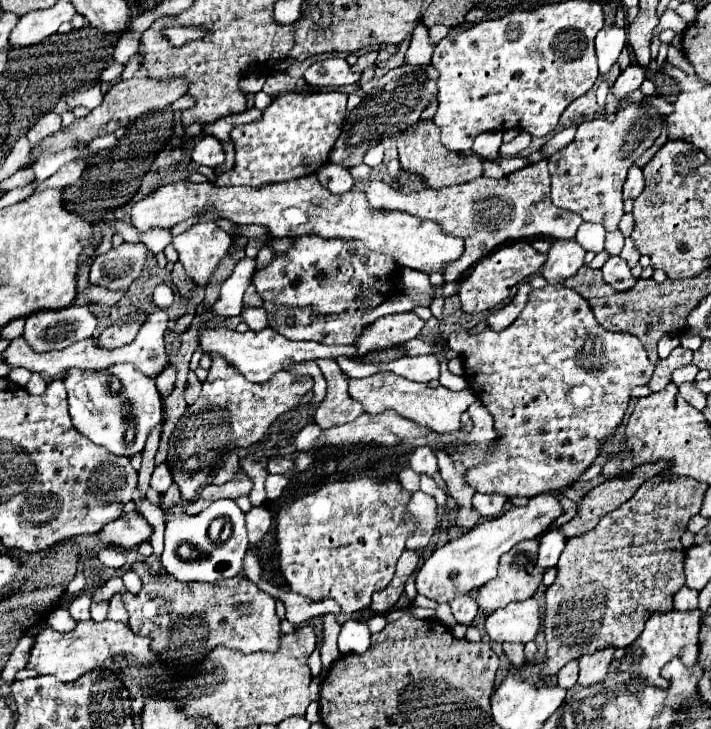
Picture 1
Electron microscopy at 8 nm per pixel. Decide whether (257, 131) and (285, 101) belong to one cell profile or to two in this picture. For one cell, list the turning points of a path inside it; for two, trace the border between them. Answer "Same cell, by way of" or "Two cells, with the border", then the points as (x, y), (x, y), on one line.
Same cell, by way of (264, 130)

